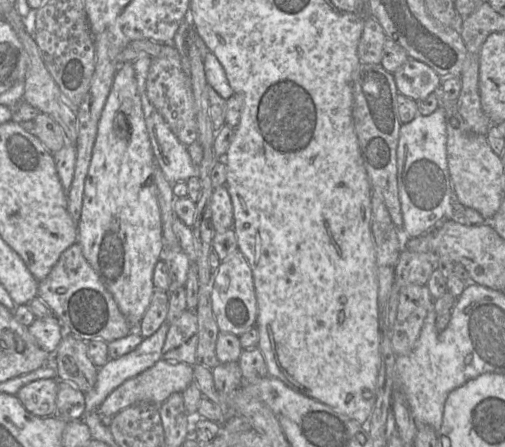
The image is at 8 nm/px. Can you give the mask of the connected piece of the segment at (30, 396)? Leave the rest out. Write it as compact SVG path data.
M38 379L24 385L16 396L25 409L38 417L51 417L55 414L58 379Z

